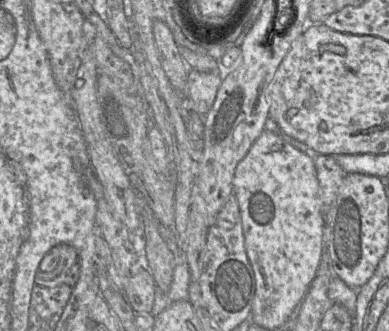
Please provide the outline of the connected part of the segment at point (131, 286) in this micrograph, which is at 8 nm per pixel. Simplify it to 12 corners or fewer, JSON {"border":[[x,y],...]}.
{"border":[[150,271],[131,274],[123,294],[136,314],[151,313]]}

